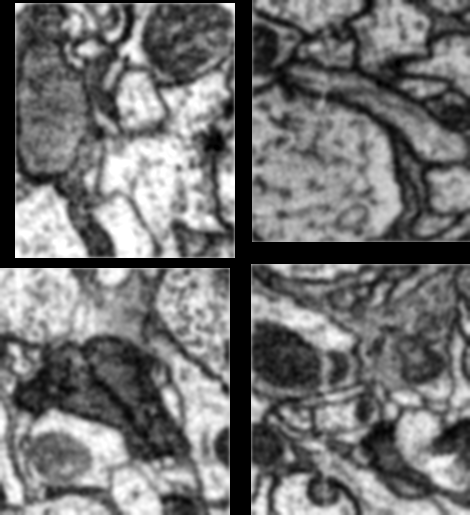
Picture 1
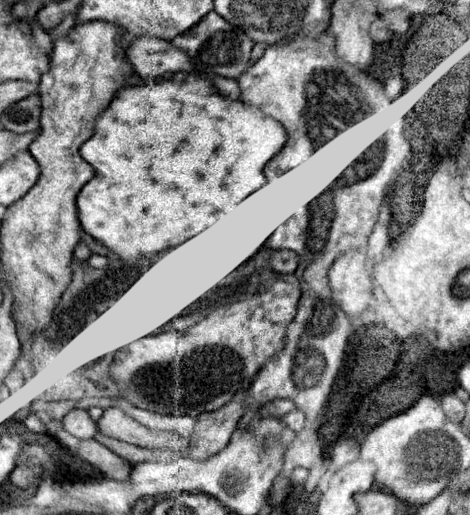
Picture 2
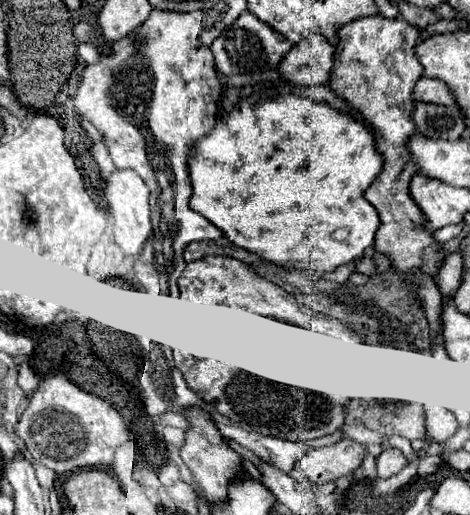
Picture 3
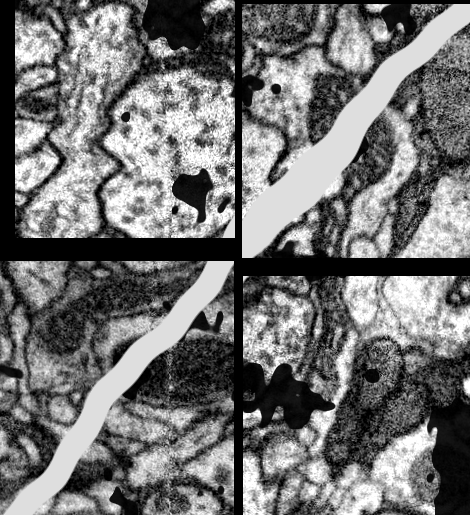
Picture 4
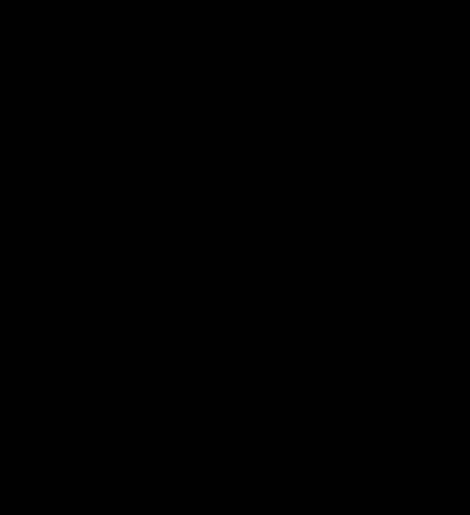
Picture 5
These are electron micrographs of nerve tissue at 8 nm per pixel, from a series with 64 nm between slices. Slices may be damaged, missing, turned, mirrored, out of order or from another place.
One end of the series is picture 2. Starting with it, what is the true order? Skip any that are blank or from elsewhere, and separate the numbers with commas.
2, 4, 3, 1

